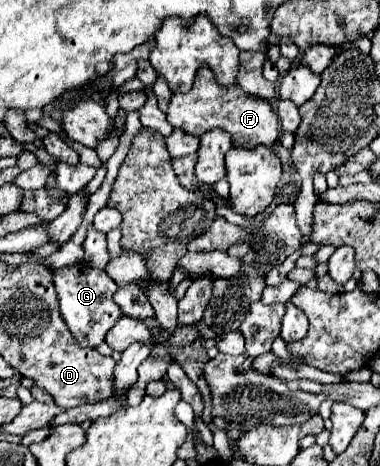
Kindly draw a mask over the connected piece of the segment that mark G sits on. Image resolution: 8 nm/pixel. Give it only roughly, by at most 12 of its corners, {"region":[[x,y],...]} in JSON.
{"region":[[88,265],[54,269],[60,315],[96,349],[114,327],[118,285]]}

